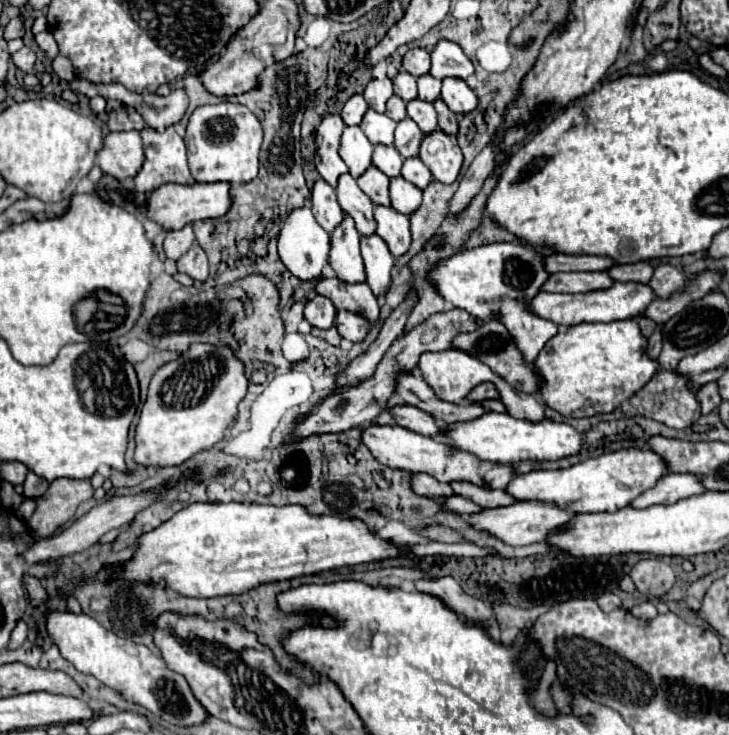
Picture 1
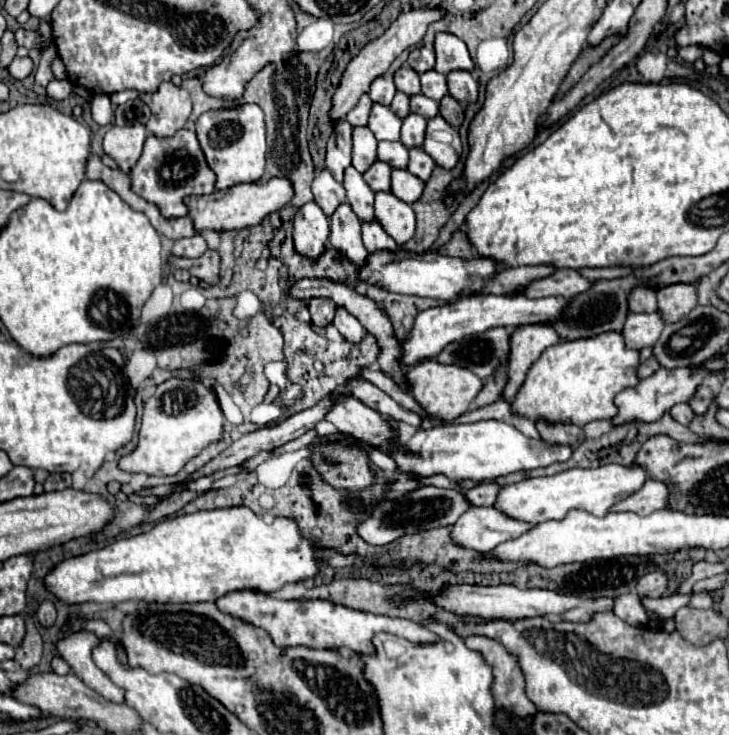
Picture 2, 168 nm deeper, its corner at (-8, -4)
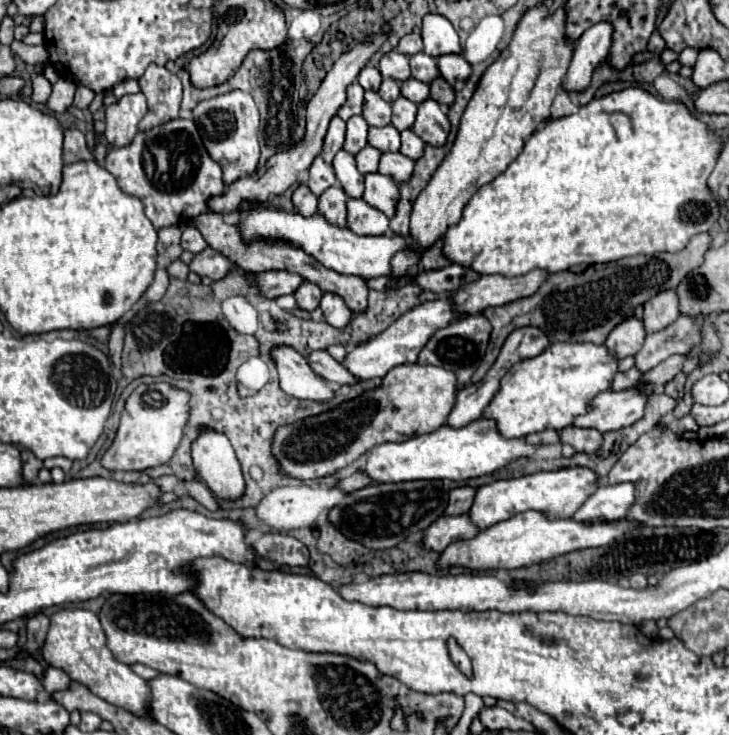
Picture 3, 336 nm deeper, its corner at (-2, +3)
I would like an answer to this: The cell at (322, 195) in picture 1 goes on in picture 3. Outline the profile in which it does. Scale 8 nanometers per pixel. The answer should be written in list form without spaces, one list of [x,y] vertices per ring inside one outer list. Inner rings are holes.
[[[318,156],[312,166],[310,166],[310,178],[308,178],[308,188],[312,190],[312,194],[320,196],[324,190],[328,190],[330,186],[336,186],[338,180],[336,180],[336,174],[334,174],[334,168],[328,166],[322,156]]]

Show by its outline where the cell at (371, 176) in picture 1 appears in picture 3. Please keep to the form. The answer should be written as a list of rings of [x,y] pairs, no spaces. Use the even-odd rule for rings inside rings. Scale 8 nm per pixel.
[[[366,146],[362,148],[358,154],[356,154],[356,164],[358,164],[358,170],[362,174],[374,174],[378,172],[378,162],[380,162],[380,152],[372,146]]]

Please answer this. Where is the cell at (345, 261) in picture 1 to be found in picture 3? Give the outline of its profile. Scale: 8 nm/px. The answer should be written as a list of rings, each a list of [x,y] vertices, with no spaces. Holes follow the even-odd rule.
[[[340,186],[328,188],[318,198],[318,214],[322,214],[328,222],[334,222],[334,226],[346,226],[346,194]]]

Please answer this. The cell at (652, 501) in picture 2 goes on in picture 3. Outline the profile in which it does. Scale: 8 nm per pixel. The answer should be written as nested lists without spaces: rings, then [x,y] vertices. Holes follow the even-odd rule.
[[[632,482],[622,484],[604,484],[592,494],[582,508],[574,514],[574,520],[590,522],[594,518],[600,520],[618,520],[628,514],[632,504],[636,502],[636,486]]]

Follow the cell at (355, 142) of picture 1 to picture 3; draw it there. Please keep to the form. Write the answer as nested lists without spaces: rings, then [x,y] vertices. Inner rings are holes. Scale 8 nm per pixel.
[[[352,116],[346,122],[346,142],[344,150],[350,154],[358,154],[368,144],[368,124],[362,116]]]

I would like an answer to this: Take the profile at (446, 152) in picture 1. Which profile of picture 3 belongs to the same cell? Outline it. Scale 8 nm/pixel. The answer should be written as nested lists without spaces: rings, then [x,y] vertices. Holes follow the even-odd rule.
[[[426,100],[418,106],[418,114],[416,114],[412,132],[418,134],[426,144],[430,144],[434,148],[442,148],[446,144],[446,138],[450,132],[450,122],[438,102]]]

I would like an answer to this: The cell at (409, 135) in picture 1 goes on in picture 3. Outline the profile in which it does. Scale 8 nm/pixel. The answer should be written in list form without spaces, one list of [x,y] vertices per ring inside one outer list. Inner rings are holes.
[[[398,98],[394,104],[392,104],[392,126],[402,132],[402,130],[408,130],[412,128],[414,124],[414,118],[416,118],[416,112],[418,112],[418,106],[406,98]]]

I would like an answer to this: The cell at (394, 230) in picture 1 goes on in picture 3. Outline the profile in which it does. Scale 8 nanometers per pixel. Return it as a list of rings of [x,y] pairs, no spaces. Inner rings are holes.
[[[366,174],[366,190],[362,196],[364,202],[384,212],[388,218],[396,216],[396,204],[400,200],[398,184],[390,176]]]

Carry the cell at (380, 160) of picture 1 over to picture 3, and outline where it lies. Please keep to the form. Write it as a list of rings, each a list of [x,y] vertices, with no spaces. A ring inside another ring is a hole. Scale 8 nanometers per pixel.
[[[394,126],[370,128],[368,144],[380,152],[398,152],[400,150],[400,132]]]

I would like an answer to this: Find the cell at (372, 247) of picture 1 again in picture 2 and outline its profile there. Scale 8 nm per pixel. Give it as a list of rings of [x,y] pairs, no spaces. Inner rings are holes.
[[[376,219],[362,221],[362,241],[370,253],[380,251],[380,249],[398,249],[396,241],[382,229],[382,225]]]

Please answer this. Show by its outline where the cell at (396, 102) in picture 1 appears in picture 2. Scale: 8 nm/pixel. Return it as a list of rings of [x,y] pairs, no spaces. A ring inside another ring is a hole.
[[[396,93],[396,97],[392,99],[392,103],[390,103],[390,109],[400,117],[400,119],[404,119],[408,113],[410,113],[410,97],[406,95],[406,93]]]

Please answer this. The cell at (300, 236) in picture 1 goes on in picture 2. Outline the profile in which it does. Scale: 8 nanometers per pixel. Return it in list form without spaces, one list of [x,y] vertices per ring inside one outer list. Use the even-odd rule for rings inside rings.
[[[314,203],[302,205],[294,217],[294,245],[298,253],[306,257],[318,257],[324,253],[324,243],[328,241],[328,217]]]

